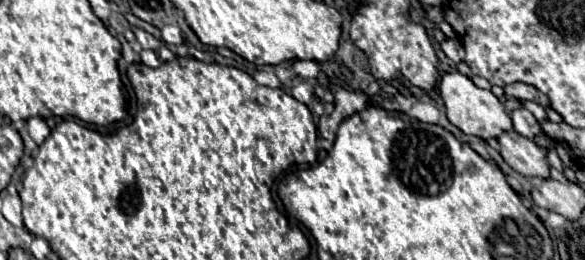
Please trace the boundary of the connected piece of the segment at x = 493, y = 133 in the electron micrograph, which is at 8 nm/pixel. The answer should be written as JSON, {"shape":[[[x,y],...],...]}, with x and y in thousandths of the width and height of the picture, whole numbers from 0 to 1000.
{"shape":[[[785,277],[757,285],[754,315],[750,315],[750,346],[754,346],[754,377],[764,415],[768,469],[778,477],[781,492],[788,492],[795,515],[805,515],[805,523],[815,523],[826,538],[839,538],[839,531],[853,531],[860,508],[877,500],[874,446],[867,438],[863,408],[846,377],[846,362],[839,346],[815,338],[798,292],[791,292]]]}

